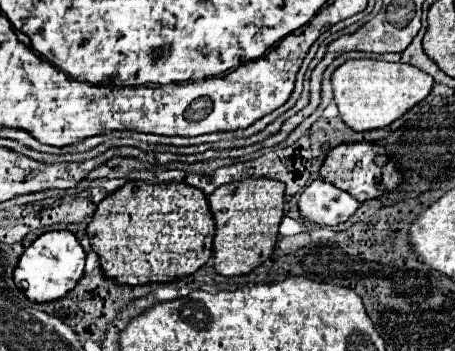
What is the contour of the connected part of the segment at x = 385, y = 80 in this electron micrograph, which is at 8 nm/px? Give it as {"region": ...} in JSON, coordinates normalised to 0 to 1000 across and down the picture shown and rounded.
{"region":[[[789,165],[754,177],[732,205],[727,239],[749,342],[767,365],[802,376],[855,359],[859,348],[881,336],[903,302],[921,296],[947,262],[952,222],[903,182],[864,182],[846,171]]]}

